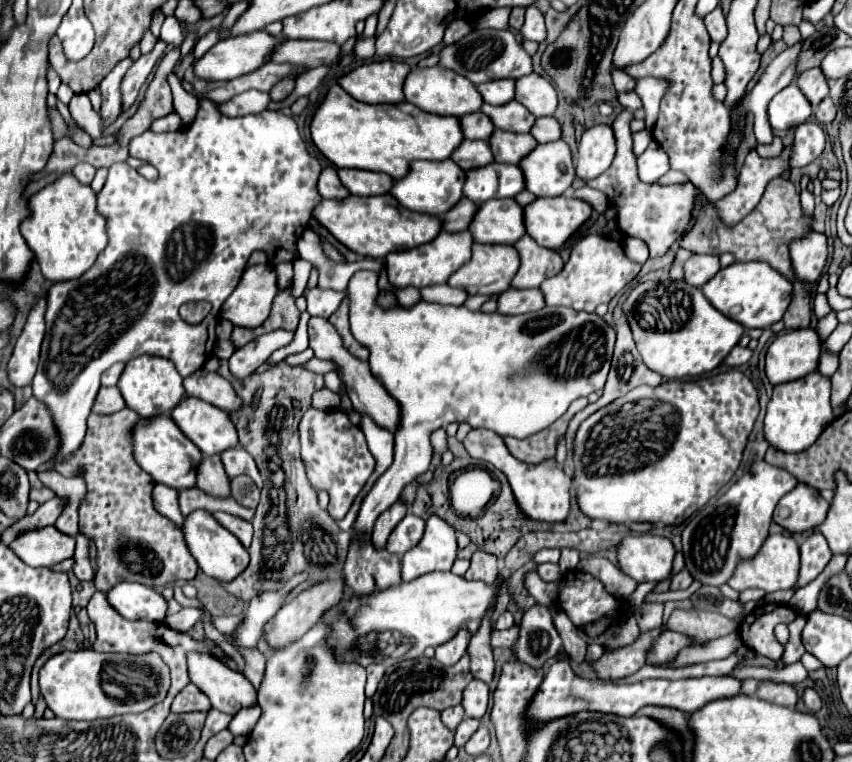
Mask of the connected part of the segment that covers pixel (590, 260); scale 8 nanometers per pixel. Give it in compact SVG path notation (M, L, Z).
M586 234L572 246L564 268L556 276L546 278L540 284L540 290L544 292L548 306L568 306L574 310L594 312L598 304L608 304L626 284L630 284L638 276L640 268L642 266L638 262L632 262L624 254L622 242L600 234Z

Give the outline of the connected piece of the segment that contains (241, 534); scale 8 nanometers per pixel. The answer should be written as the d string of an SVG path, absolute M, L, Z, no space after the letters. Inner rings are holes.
M216 512L214 516L216 516L216 520L218 520L226 530L230 530L230 532L242 542L244 548L250 546L250 542L252 542L252 524L250 524L250 522L246 522L246 520L242 520L242 518L236 518L236 516L228 514L228 512Z

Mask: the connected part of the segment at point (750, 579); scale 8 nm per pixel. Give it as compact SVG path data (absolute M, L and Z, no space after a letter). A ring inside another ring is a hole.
M770 534L756 554L756 558L742 558L734 570L734 574L728 580L728 586L736 592L742 592L746 588L760 588L764 592L776 592L776 590L788 590L792 584L796 584L796 574L800 570L800 550L798 542L790 534Z

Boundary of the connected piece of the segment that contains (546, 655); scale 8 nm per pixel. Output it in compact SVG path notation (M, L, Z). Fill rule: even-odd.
M542 604L528 608L520 620L518 640L512 646L516 660L530 668L544 668L546 660L554 658L560 648L562 642L554 628L550 608Z

